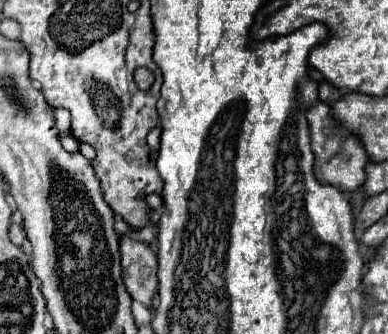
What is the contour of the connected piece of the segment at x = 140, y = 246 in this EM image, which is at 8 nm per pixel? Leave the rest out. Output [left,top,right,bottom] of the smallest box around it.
[122,236,158,310]

